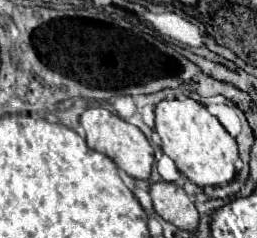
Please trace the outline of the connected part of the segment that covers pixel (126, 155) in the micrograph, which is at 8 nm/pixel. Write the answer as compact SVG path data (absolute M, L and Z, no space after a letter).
M89 107L87 111L83 111L81 127L85 129L85 139L91 149L109 155L115 161L115 165L133 179L149 179L155 157L153 157L153 147L149 145L147 137L139 131L139 127L123 121L105 107Z

